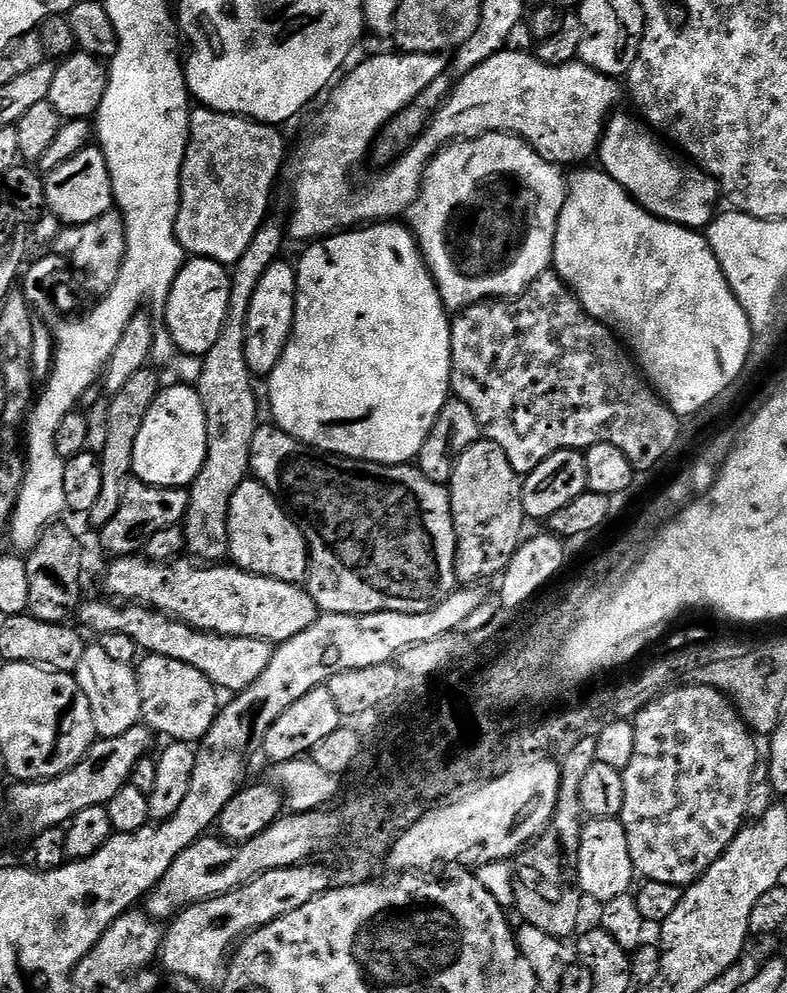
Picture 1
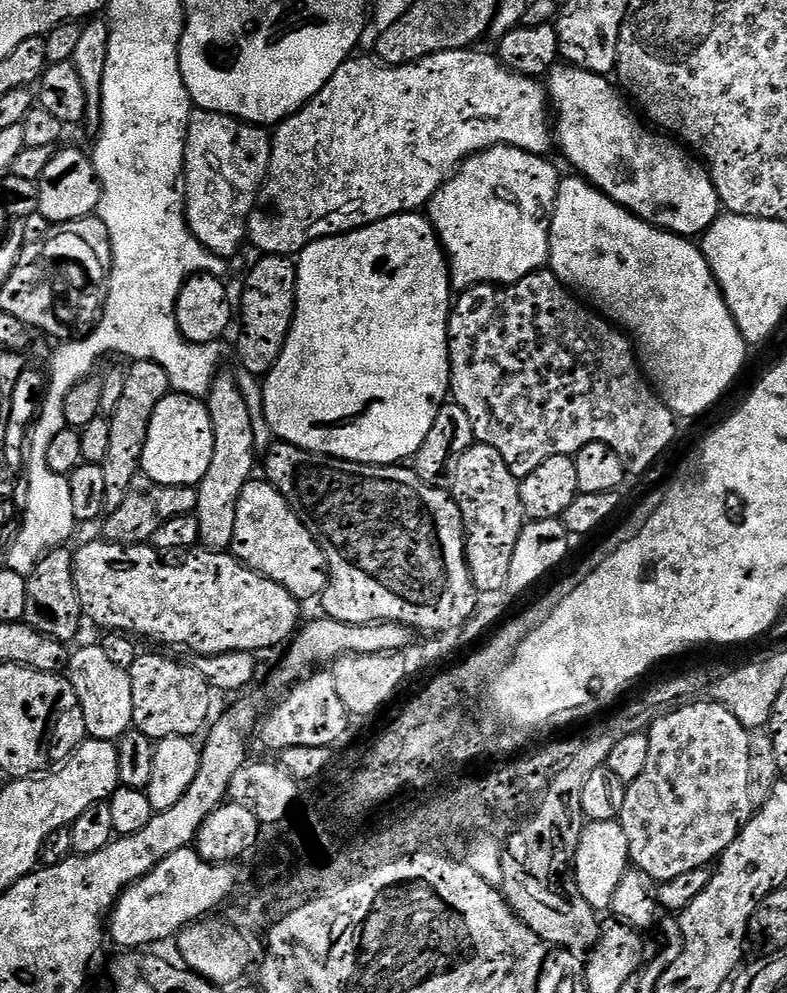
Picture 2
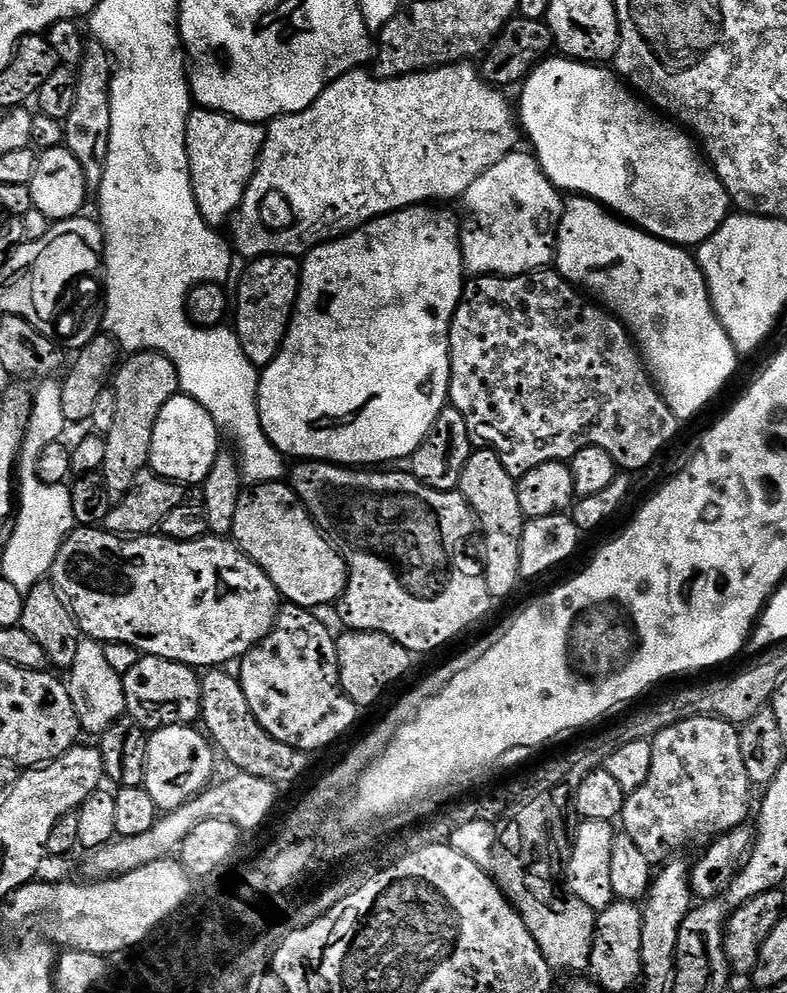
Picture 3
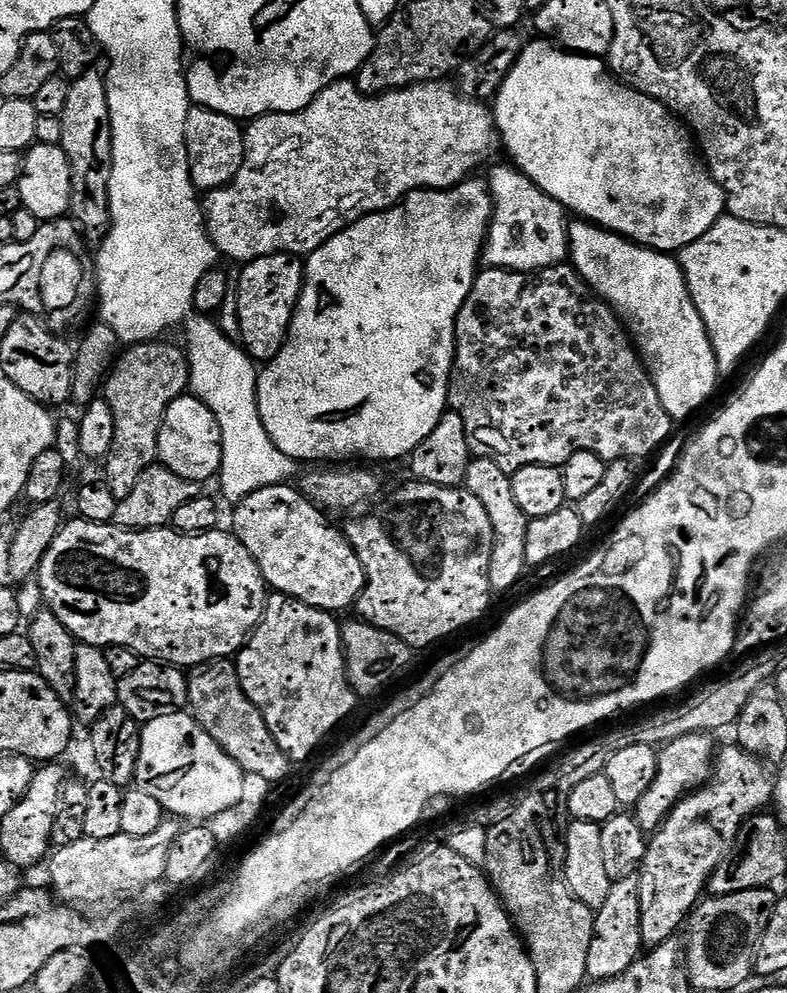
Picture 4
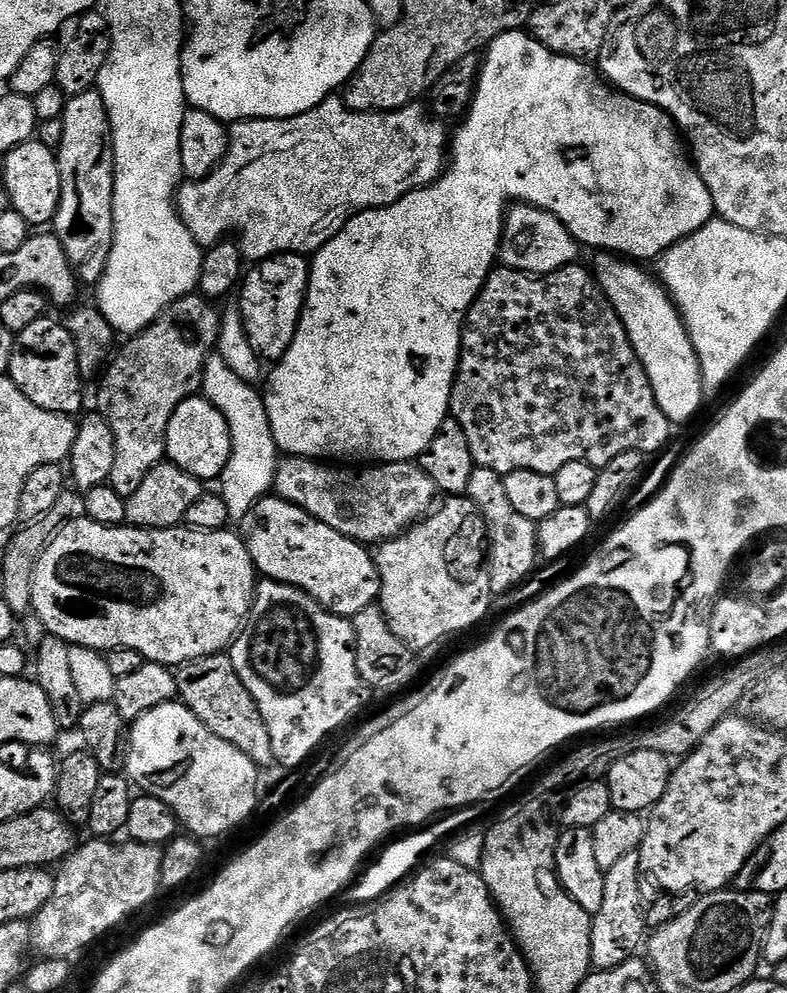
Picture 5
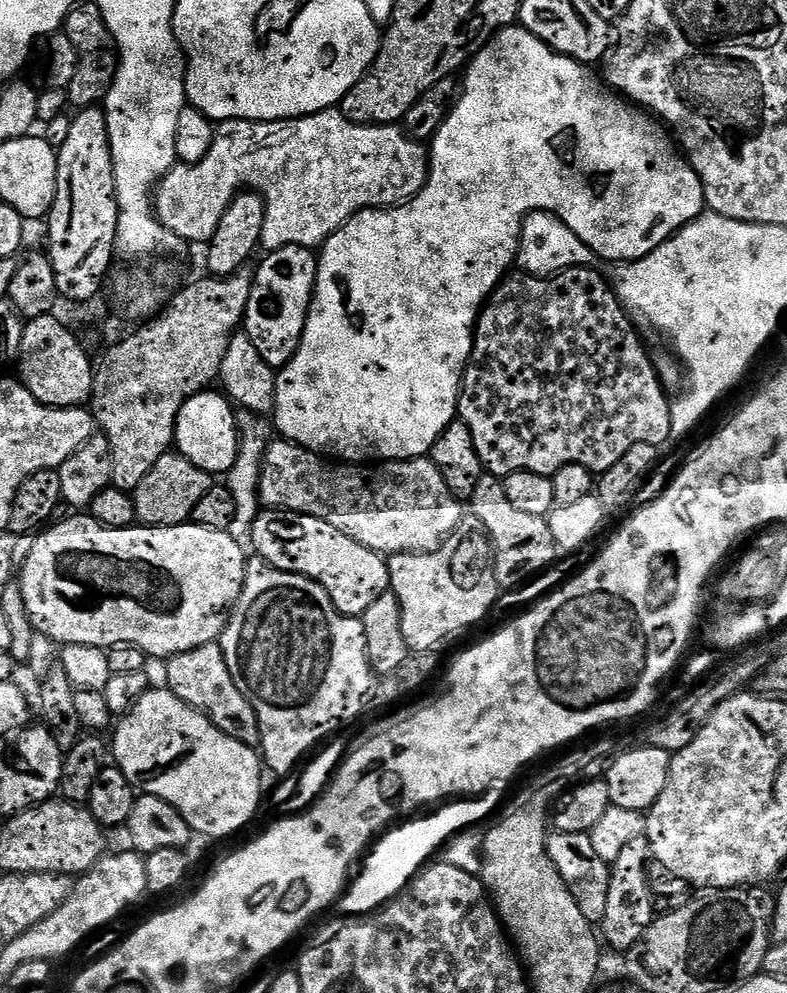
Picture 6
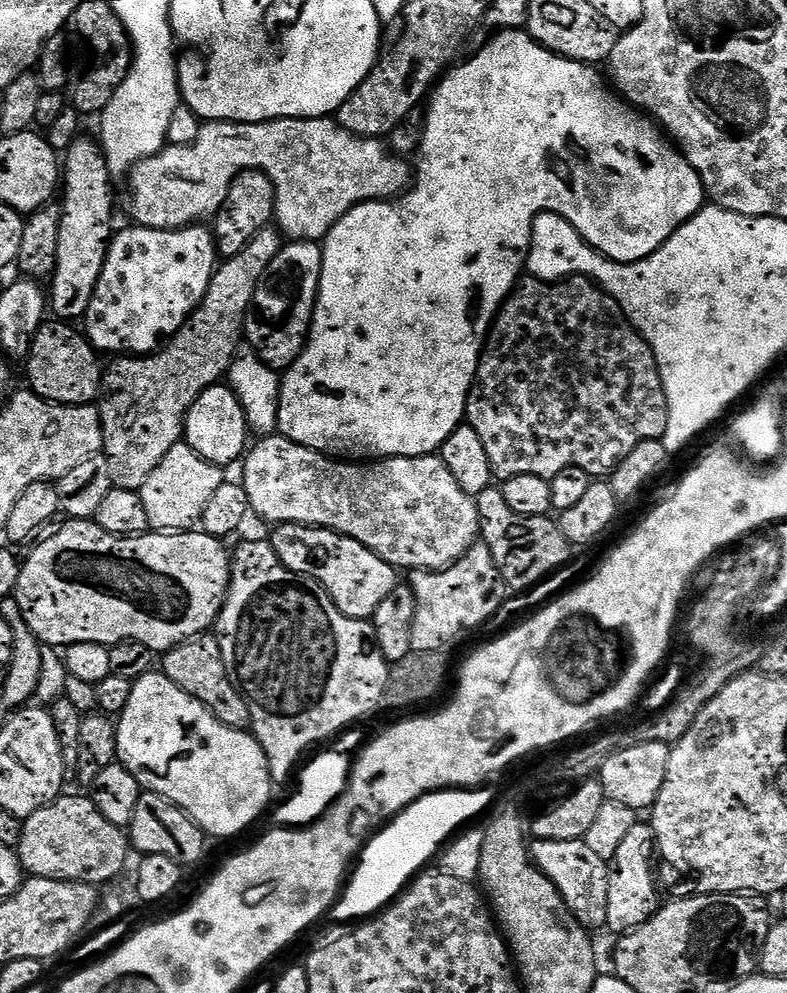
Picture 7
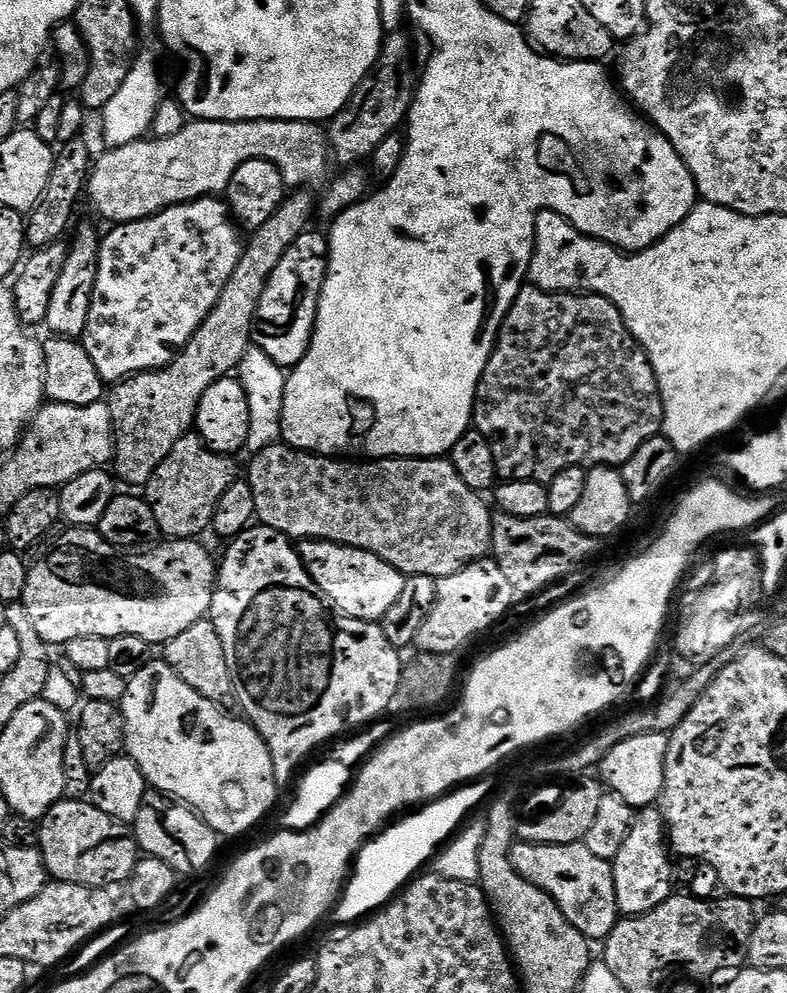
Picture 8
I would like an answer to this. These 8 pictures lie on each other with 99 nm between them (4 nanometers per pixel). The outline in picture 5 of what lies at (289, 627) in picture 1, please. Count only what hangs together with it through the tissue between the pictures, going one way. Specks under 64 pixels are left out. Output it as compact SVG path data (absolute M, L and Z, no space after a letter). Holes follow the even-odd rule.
M87 518L72 519L49 541L43 554L38 558L33 576L31 611L37 620L44 623L44 631L47 635L62 638L69 646L97 650L129 648L130 650L138 650L138 654L142 654L145 661L179 666L194 658L206 658L210 654L224 652L231 645L240 629L244 627L248 613L252 611L252 599L256 596L257 583L257 570L252 565L252 559L246 550L243 539L235 531L200 532L196 528L187 526L178 528L133 528L131 526L111 528Z

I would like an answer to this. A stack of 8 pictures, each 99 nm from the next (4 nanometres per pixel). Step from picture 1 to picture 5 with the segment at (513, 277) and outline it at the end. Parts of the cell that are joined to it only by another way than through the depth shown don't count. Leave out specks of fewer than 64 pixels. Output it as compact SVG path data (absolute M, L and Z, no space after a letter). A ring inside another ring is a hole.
M520 202L507 209L504 239L500 241L498 257L503 267L519 272L531 272L534 276L545 276L548 272L565 268L567 264L577 263L576 251L578 245L576 239L568 233L568 227L543 206Z

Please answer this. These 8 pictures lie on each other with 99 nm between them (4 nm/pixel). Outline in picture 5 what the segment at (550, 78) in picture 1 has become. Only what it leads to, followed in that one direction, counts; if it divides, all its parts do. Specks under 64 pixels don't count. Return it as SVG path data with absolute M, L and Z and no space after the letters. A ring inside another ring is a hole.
M333 94L327 96L318 106L314 106L314 110L294 118L237 120L231 125L228 134L228 152L224 155L224 161L201 180L188 180L181 183L176 193L176 211L190 230L190 234L194 234L194 238L201 246L219 244L227 237L224 236L227 232L237 232L240 235L238 237L240 251L248 262L268 260L272 256L281 254L315 254L326 242L333 240L347 226L352 217L371 208L390 206L406 194L410 194L415 188L424 188L428 184L433 184L444 173L446 157L450 152L450 132L444 129L443 119L431 115L427 107L420 107L419 103L414 103L393 112L352 112L339 95Z

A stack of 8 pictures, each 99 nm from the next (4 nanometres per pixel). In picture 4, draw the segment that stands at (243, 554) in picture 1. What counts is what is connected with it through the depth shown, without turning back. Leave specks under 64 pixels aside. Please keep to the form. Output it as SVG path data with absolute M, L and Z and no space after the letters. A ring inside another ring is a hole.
M287 483L266 486L262 490L254 490L254 494L250 494L245 500L242 500L239 504L235 505L233 512L236 513L232 516L232 525L230 525L231 531L242 542L242 546L246 546L246 550L250 550L254 562L260 567L261 574L264 575L265 585L267 585L273 593L289 596L298 602L306 602L306 606L314 606L315 608L322 609L324 612L333 614L340 614L340 611L342 611L343 608L351 609L353 605L355 605L356 600L360 596L360 591L364 589L364 567L362 566L362 562L358 558L356 551L350 546L350 542L343 531L341 531L339 527L335 528L335 526L328 521L331 519L329 519L321 509L317 508L311 500L305 498L299 487Z

